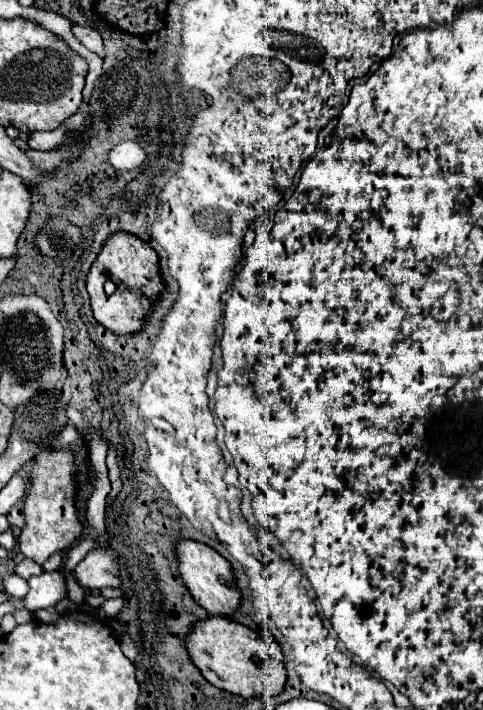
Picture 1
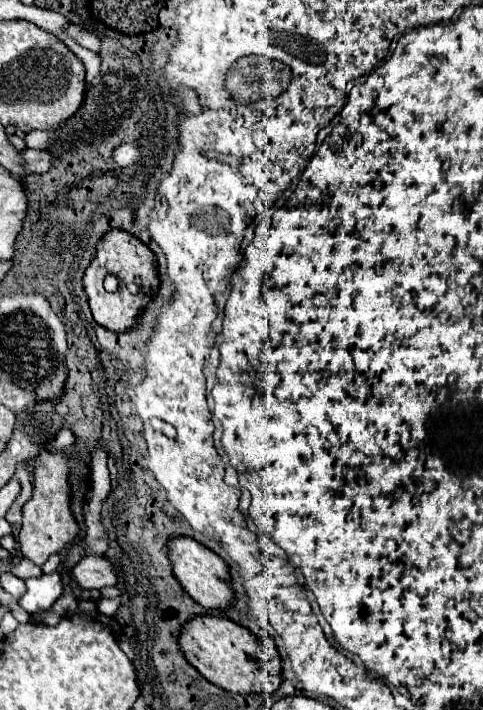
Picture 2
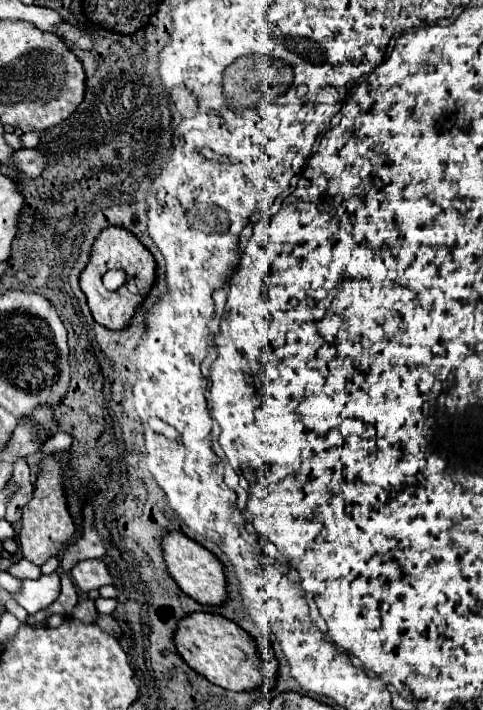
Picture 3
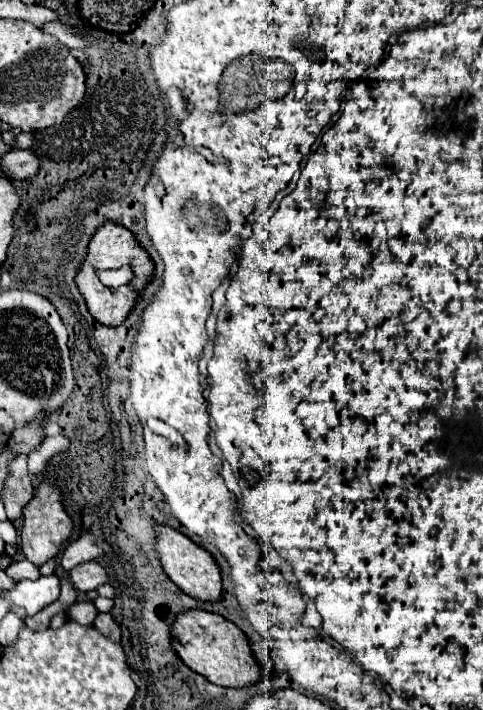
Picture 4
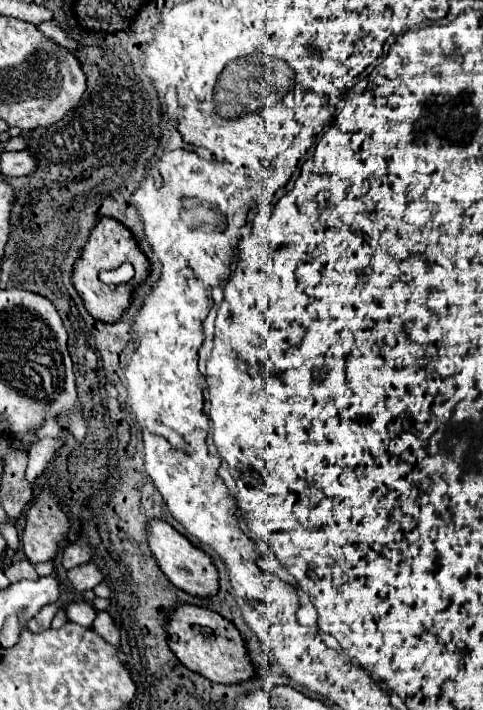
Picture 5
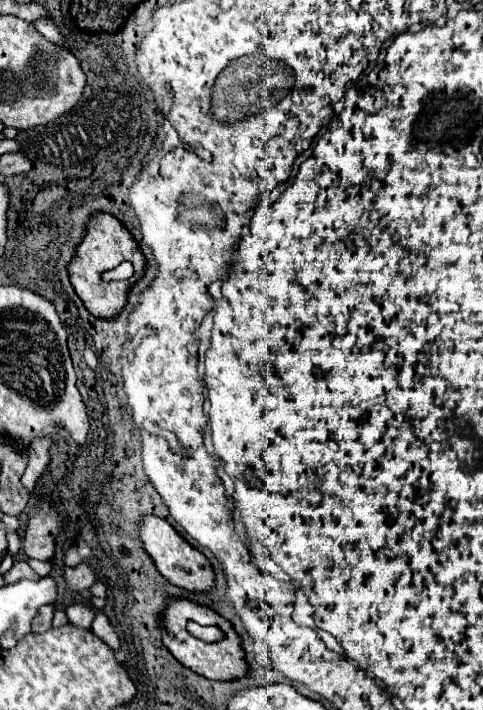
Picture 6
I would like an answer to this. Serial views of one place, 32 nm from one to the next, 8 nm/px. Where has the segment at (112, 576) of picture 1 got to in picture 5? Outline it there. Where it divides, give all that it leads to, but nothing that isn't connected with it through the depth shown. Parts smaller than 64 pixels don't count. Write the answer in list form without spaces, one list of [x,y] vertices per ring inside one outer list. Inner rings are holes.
[[[80,564],[76,568],[66,570],[66,580],[76,592],[92,590],[96,584],[102,582],[102,572],[94,564]]]

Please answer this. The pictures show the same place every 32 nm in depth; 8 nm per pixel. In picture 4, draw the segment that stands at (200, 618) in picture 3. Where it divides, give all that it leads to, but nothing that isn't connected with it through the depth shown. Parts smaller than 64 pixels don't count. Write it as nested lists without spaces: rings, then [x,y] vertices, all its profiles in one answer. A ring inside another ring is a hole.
[[[184,610],[180,616],[176,616],[172,624],[172,648],[180,656],[180,660],[192,668],[194,672],[202,674],[214,684],[220,686],[230,686],[230,688],[240,688],[254,684],[262,678],[266,672],[264,666],[256,662],[252,656],[248,638],[242,634],[242,630],[232,624],[230,620],[214,612],[206,610]],[[224,656],[224,658],[220,658]]]

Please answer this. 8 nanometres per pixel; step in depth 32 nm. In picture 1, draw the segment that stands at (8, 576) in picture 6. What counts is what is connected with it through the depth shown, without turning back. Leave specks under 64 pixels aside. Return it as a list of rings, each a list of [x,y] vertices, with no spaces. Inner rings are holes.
[[[24,558],[24,560],[14,568],[14,574],[18,574],[18,576],[24,578],[24,580],[28,580],[28,578],[32,578],[32,576],[42,574],[42,566],[36,566],[30,558]]]

